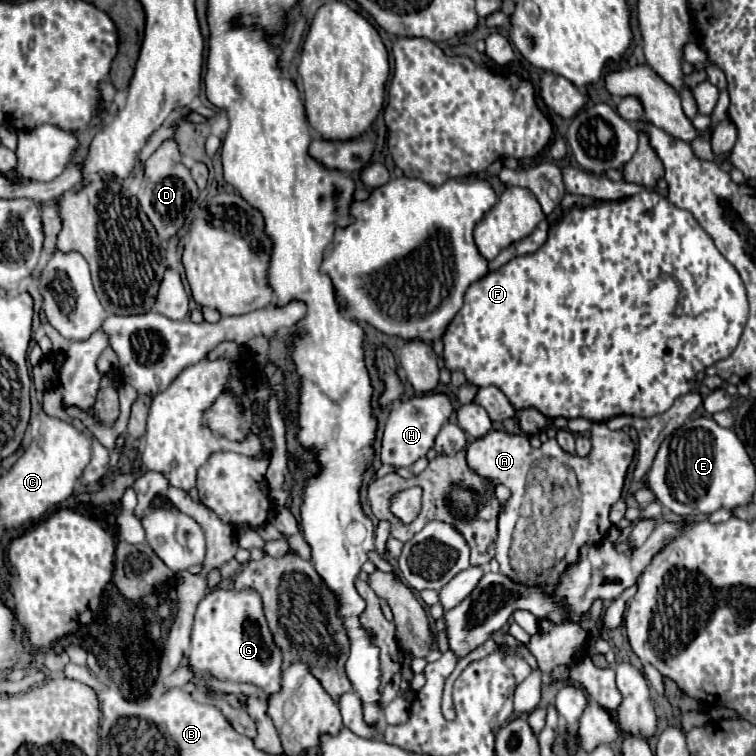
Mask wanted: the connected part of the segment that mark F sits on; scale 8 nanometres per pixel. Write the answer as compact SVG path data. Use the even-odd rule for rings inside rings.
M642 189L638 195L632 195L622 201L598 201L592 207L568 211L560 221L556 221L550 227L546 243L536 253L514 257L500 269L490 271L482 279L474 281L464 295L462 309L454 315L442 337L444 343L442 357L448 371L462 371L472 385L476 387L496 385L516 409L534 407L542 415L552 419L584 417L590 421L608 421L614 415L652 417L670 409L680 395L690 393L698 371L704 371L716 361L726 359L734 351L744 331L746 319L748 319L748 301L746 301L746 289L742 287L742 279L738 271L734 271L734 267L716 249L710 235L702 231L702 227L688 211L674 207L666 197L658 195L652 189ZM658 271L670 271L670 275L678 275L678 279L682 279L682 287L686 287L686 295L682 297L682 303L678 303L680 295L678 295L678 283L674 283L674 279L666 279L666 283L654 283L654 287L650 287L650 279L654 279ZM678 305L682 307L682 315L674 313Z

